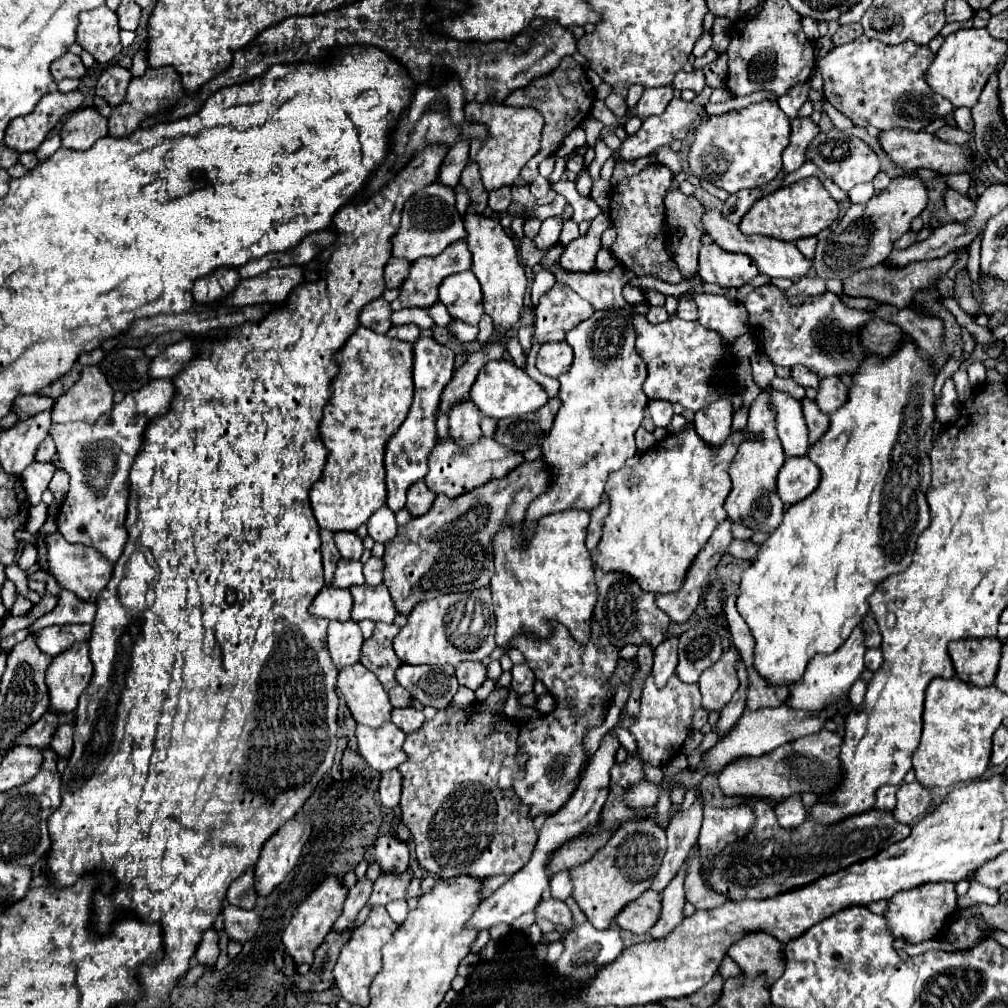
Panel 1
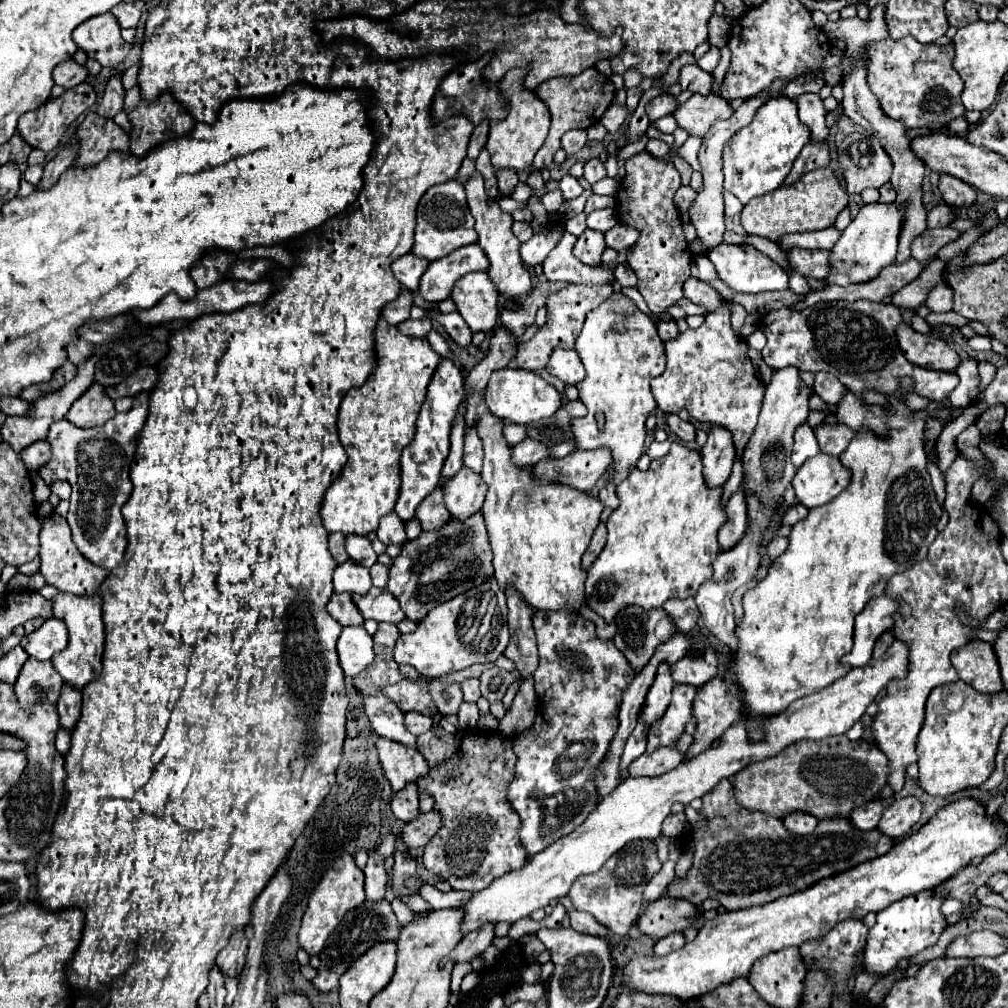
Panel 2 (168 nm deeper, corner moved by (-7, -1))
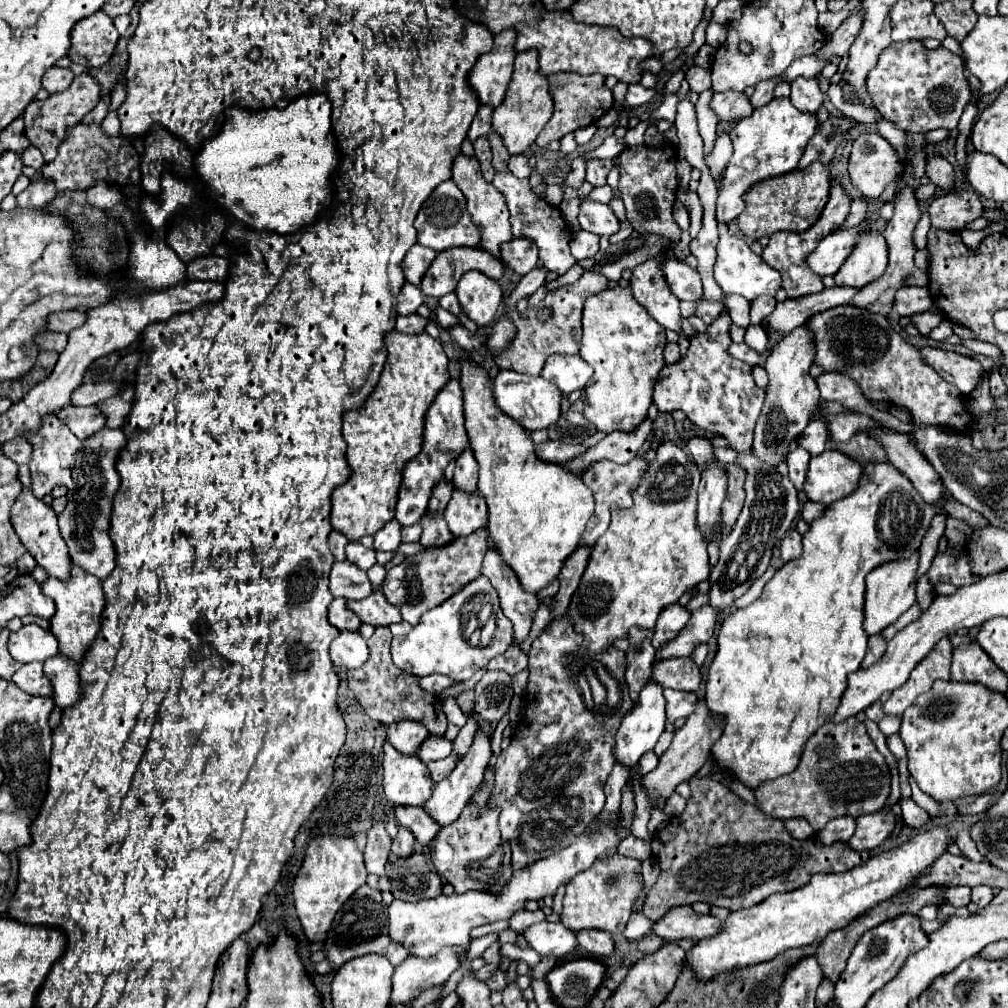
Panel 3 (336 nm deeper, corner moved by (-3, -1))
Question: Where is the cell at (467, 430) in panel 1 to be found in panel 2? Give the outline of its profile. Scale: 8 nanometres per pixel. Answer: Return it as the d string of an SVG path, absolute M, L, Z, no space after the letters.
M473 427L465 437L465 453L463 453L463 465L469 467L475 473L481 473L483 465L483 443L477 437L477 429Z

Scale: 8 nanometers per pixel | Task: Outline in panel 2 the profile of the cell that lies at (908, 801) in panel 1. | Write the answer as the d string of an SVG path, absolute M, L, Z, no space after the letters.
M899 797L885 811L877 829L891 837L903 837L921 817L921 803L915 797Z

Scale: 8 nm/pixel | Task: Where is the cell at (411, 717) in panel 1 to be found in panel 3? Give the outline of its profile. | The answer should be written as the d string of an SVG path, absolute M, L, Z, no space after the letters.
M411 719L391 723L387 729L387 741L407 755L415 755L417 747L427 739L427 735L429 735L427 727L423 727L421 721Z

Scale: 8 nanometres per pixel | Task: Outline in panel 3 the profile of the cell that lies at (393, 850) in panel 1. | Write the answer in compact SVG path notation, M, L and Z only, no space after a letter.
M479 731L477 737L475 737L475 741L473 741L473 745L471 745L471 749L469 749L469 753L463 755L463 759L461 759L461 761L457 763L457 767L451 771L451 775L445 777L443 781L435 783L435 789L433 789L431 797L429 797L429 799L425 801L425 805L423 805L425 813L427 813L435 823L439 823L441 827L453 823L453 821L461 815L461 811L463 811L463 807L467 805L467 801L469 801L469 799L473 797L473 793L477 791L477 787L481 785L483 773L485 773L485 765L489 763L489 759L491 759L491 745L489 745L487 737L483 735L483 731Z

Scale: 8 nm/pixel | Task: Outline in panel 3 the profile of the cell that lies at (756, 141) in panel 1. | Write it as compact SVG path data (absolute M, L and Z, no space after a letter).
M775 97L763 109L755 109L749 117L743 117L739 125L731 131L733 157L721 179L717 197L717 219L731 223L745 209L745 193L767 179L781 177L797 169L807 141L817 129L817 117L809 113L799 113L785 97Z

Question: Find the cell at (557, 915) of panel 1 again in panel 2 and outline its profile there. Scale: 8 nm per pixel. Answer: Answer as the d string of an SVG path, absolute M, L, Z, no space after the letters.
M569 911L569 919L571 919L571 927L579 933L587 933L587 935L597 935L597 937L607 937L609 931L599 925L589 913L583 911Z

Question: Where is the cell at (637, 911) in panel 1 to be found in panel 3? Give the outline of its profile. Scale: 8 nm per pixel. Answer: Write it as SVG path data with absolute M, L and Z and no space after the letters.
M675 907L669 909L659 921L653 923L651 929L665 941L679 941L679 939L701 939L711 937L719 931L719 919L711 915L699 915L691 907Z

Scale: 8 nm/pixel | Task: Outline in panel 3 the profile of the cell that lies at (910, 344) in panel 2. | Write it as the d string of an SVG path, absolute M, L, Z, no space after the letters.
M921 347L919 353L927 365L931 365L945 381L953 383L961 393L971 393L985 371L977 359L953 351Z

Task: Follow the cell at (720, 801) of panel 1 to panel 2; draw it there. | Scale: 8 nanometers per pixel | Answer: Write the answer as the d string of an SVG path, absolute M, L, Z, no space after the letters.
M729 779L719 781L715 785L715 789L705 793L701 799L703 799L701 813L707 817L707 825L691 827L679 839L683 845L687 845L693 851L693 863L691 863L691 867L683 879L675 877L667 885L669 897L687 899L693 905L701 905L705 899L717 899L719 905L727 911L739 911L739 909L747 909L753 905L765 905L765 903L771 903L783 895L791 895L791 893L797 893L801 889L807 889L823 877L843 873L843 871L847 871L859 863L881 857L895 843L891 837L883 835L877 829L859 831L849 823L849 819L837 819L837 817L819 821L817 829L811 835L805 835L805 837L793 835L785 829L785 825L779 817L773 817L773 815L769 817L767 813L743 809L733 797L733 787L731 787Z

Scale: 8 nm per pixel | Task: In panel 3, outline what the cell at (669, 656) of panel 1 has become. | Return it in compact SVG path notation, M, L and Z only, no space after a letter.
M651 679L641 689L639 701L633 705L633 709L627 713L627 717L623 717L623 725L619 727L619 733L615 735L615 739L617 739L617 747L615 747L617 761L627 765L627 767L633 767L645 751L651 751L655 747L655 743L659 741L663 731L665 731L665 697L663 697L663 687L657 681Z

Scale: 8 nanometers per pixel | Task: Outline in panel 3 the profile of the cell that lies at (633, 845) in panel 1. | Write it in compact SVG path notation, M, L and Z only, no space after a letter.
M609 855L603 861L595 861L587 873L579 873L571 885L567 885L563 897L563 913L561 923L571 931L579 929L603 929L611 935L621 935L625 931L625 923L633 913L633 905L643 889L641 877L641 861L625 855Z

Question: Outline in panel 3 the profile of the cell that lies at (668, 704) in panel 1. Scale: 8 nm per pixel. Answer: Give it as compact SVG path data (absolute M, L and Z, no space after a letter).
M665 689L665 699L667 699L667 719L677 721L679 717L689 717L695 709L697 695L687 693L687 691L675 691L675 689Z

